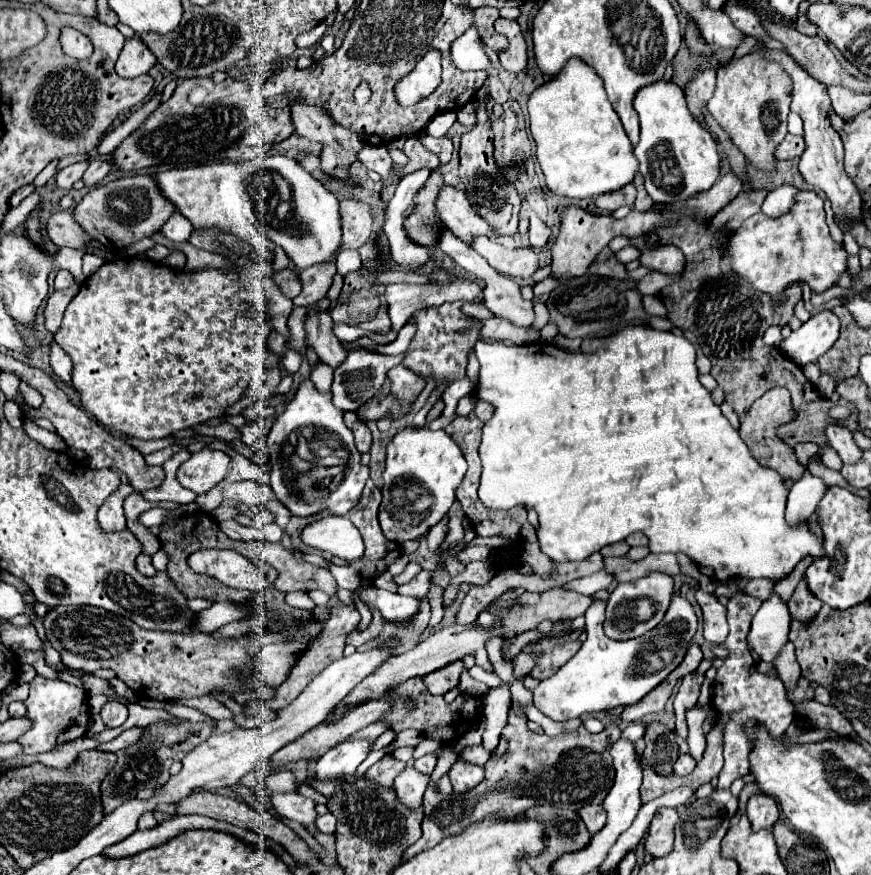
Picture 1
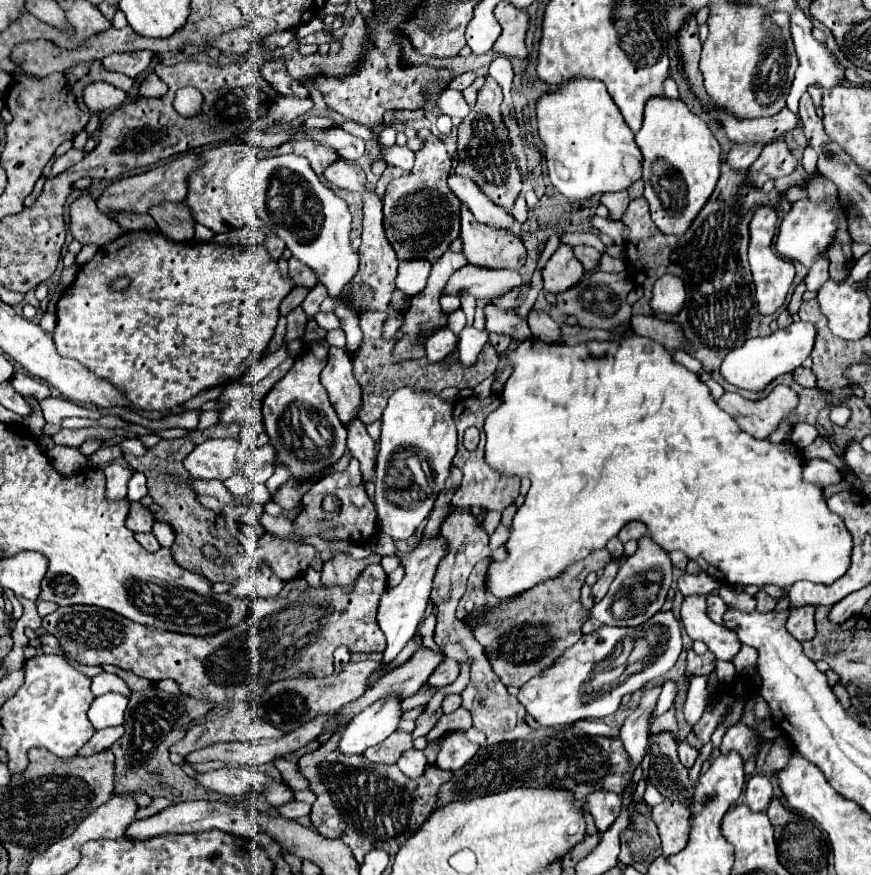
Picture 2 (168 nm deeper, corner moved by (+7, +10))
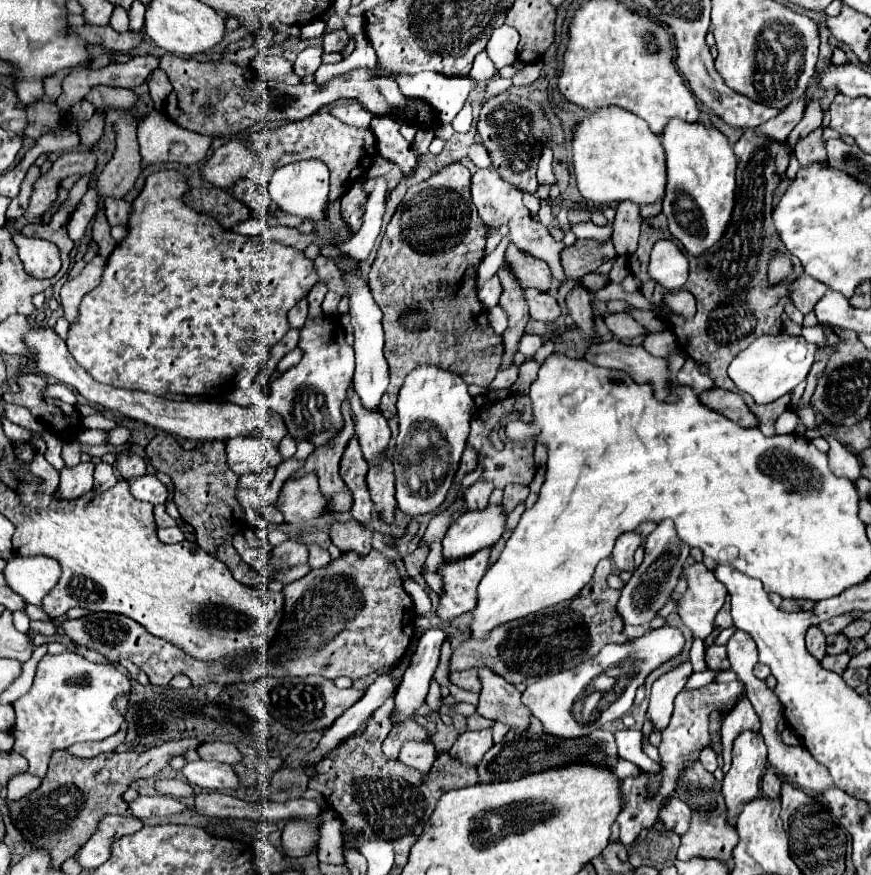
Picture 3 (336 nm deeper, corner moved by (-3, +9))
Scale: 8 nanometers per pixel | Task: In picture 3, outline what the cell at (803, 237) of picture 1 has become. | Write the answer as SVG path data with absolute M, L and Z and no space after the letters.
M774 255L772 261L770 261L770 267L768 267L768 275L770 275L770 281L772 283L780 283L784 281L788 275L792 273L792 263L786 255Z

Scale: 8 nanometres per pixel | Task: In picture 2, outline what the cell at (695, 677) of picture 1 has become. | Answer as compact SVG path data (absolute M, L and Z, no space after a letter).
M688 650L688 664L686 664L686 686L690 686L690 678L706 676L714 670L714 656L710 652L698 656L694 650Z

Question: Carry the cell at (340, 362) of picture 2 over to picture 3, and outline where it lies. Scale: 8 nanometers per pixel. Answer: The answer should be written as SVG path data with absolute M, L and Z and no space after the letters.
M352 387L348 389L348 401L354 411L356 435L360 439L364 459L368 463L378 465L386 457L388 443L390 443L388 421L384 419L384 415L380 411L364 411L364 407L360 407L360 399L356 399L356 393L352 391Z

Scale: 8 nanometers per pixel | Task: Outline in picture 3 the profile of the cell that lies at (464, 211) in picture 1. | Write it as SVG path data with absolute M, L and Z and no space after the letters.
M512 243L506 249L506 261L510 263L512 271L518 275L518 279L522 281L524 287L534 287L544 293L550 289L552 273L544 261L540 261L524 251L518 251Z

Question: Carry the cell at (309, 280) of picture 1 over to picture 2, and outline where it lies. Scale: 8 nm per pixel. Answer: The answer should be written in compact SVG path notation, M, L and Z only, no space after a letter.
M296 288L296 290L290 290L290 294L288 294L288 296L282 300L282 304L280 304L280 314L286 316L290 310L294 310L296 306L300 306L308 292L310 292L310 288Z

